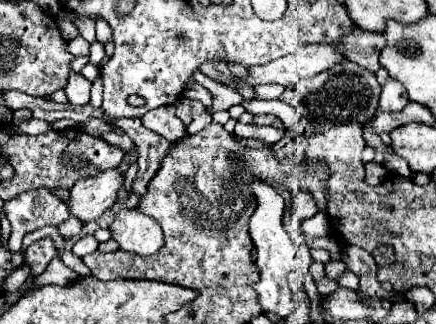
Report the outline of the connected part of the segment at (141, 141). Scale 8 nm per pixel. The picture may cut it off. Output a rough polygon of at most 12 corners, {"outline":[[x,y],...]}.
{"outline":[[142,120],[114,122],[136,144],[139,170],[132,192],[142,196],[162,156],[170,150],[164,136]]}

